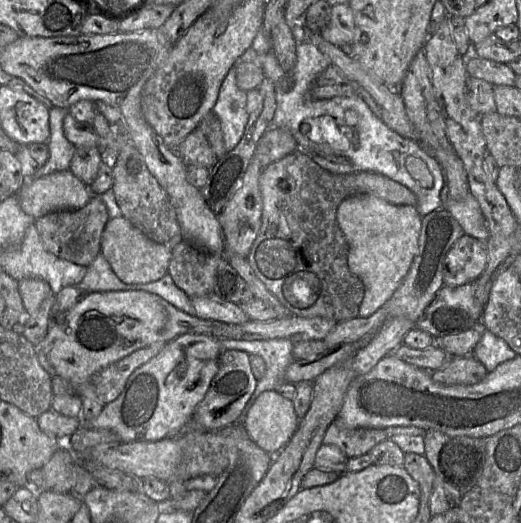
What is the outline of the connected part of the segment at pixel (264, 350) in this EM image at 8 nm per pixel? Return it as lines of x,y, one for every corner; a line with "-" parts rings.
286,338
259,341
220,339
220,342
222,350
241,350
249,355
257,354
265,361
265,375
257,382
254,393
244,407
244,418
262,392
277,390
279,386
288,383
285,380
285,373
294,361
292,354
294,343

